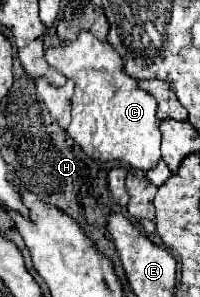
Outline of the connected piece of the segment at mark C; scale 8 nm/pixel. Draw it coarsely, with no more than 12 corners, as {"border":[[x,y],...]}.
{"border":[[91,32],[45,52],[75,80],[67,134],[151,170],[157,102]]}

